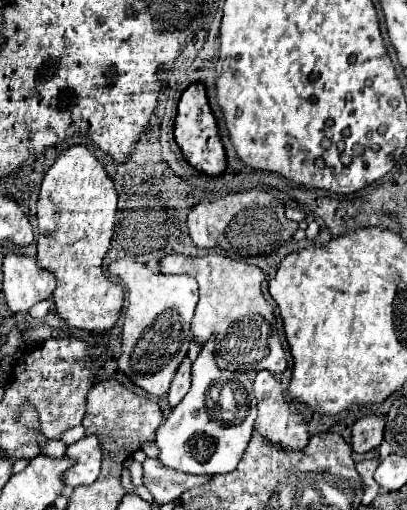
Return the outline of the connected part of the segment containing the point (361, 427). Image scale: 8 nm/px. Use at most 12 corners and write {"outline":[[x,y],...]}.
{"outline":[[367,415],[353,425],[351,447],[357,453],[381,445],[385,419]]}

